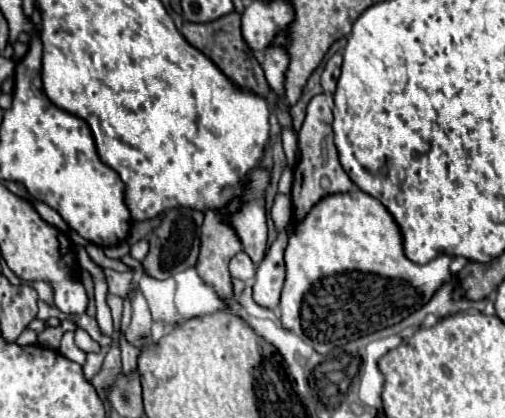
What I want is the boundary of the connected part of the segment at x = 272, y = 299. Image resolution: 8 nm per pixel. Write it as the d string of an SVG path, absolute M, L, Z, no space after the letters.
M282 230L276 242L268 248L264 260L256 270L256 284L254 284L254 302L274 310L280 302L280 292L284 284L284 242L286 232Z

